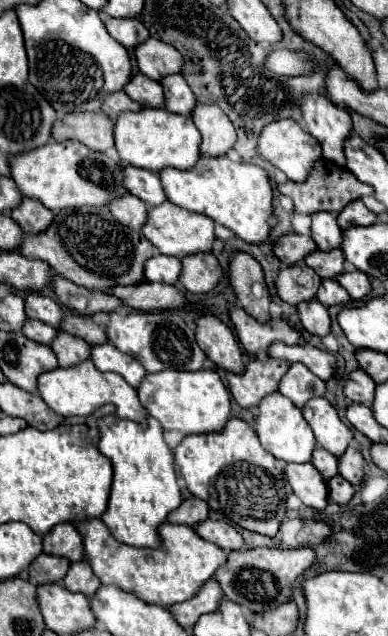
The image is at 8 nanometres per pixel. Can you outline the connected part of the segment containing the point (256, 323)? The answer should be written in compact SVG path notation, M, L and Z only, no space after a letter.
M228 304L228 314L236 328L236 336L248 354L256 354L260 350L266 352L272 342L296 344L302 338L300 332L290 328L288 322L282 318L270 318L262 324L260 320L252 318L240 306L234 304Z

